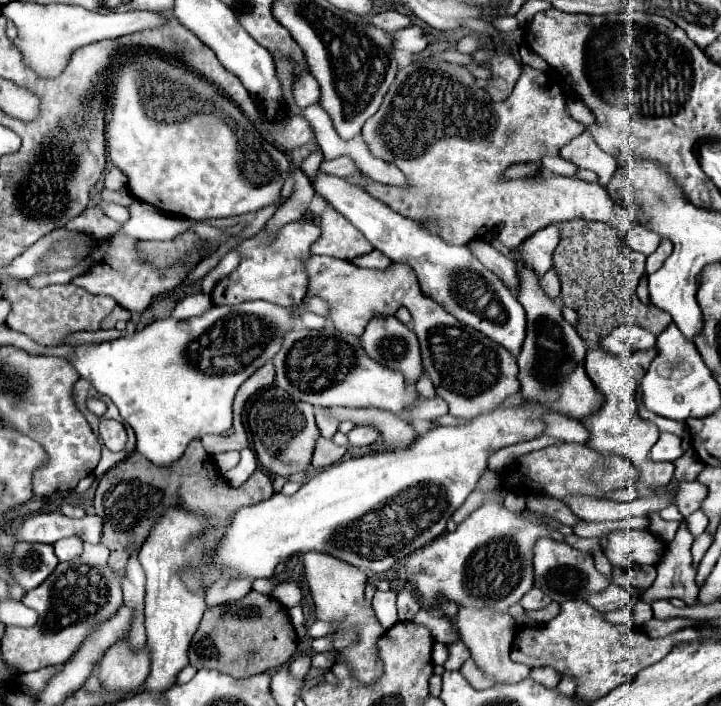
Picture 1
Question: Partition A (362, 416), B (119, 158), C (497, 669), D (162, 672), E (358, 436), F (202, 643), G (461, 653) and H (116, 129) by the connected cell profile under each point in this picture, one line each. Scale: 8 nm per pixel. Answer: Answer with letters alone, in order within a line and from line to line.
A
B H
C
D
E
F
G

